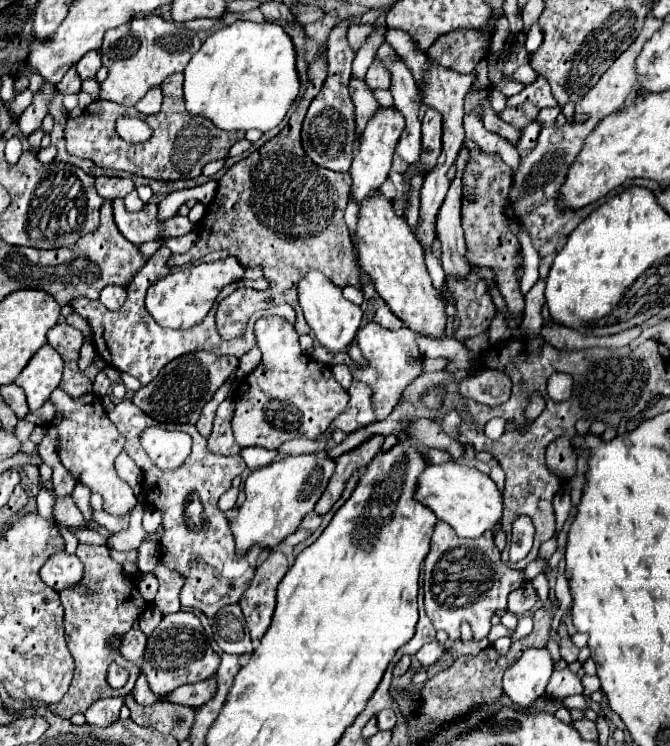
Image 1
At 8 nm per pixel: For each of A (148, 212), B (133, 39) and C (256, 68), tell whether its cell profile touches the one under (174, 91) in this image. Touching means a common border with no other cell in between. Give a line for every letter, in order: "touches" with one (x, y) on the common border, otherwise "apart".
A: apart
B: touches (116, 103)
C: touches (203, 116)

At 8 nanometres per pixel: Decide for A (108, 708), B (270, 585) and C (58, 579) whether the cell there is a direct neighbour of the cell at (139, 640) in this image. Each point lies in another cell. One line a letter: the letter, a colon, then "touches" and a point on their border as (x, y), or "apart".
A: apart
B: apart
C: apart

